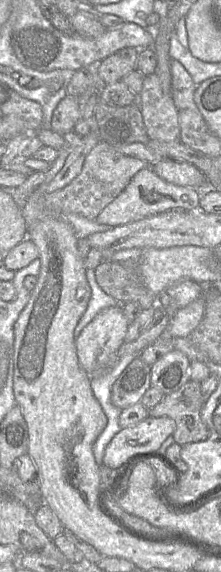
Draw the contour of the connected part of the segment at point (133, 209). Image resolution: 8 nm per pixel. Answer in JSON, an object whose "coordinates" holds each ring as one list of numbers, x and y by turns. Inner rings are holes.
{"coordinates":[[147,166,134,175,127,187,100,212,95,220,99,224,118,226,172,209,198,209,201,192,202,190,194,187,169,183]]}

